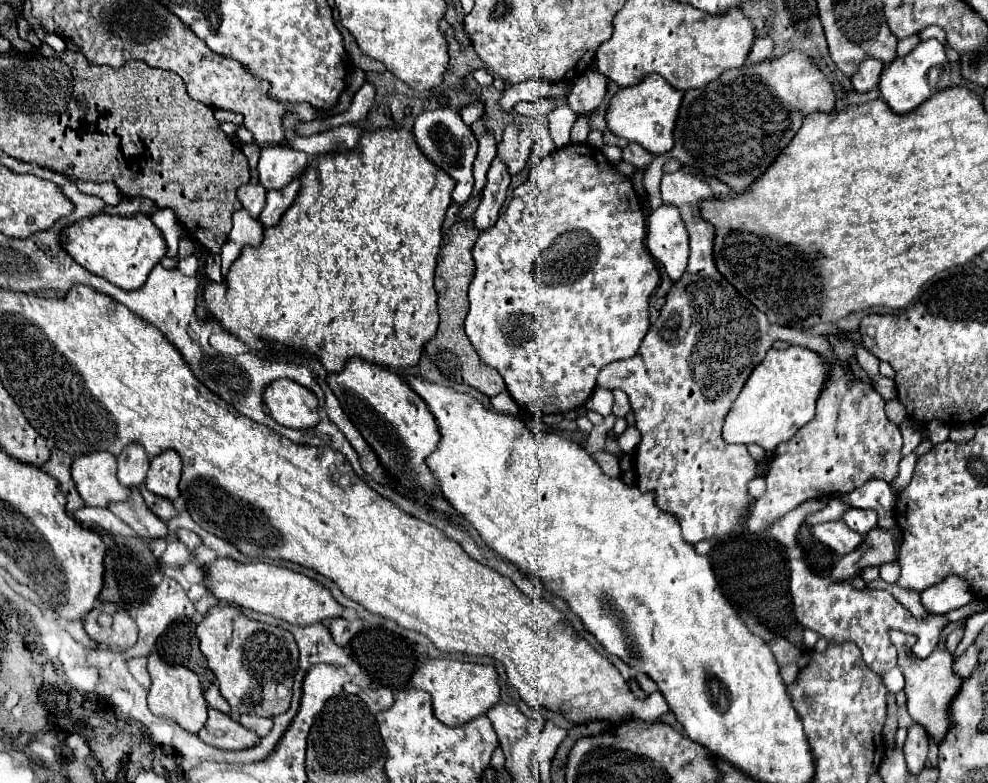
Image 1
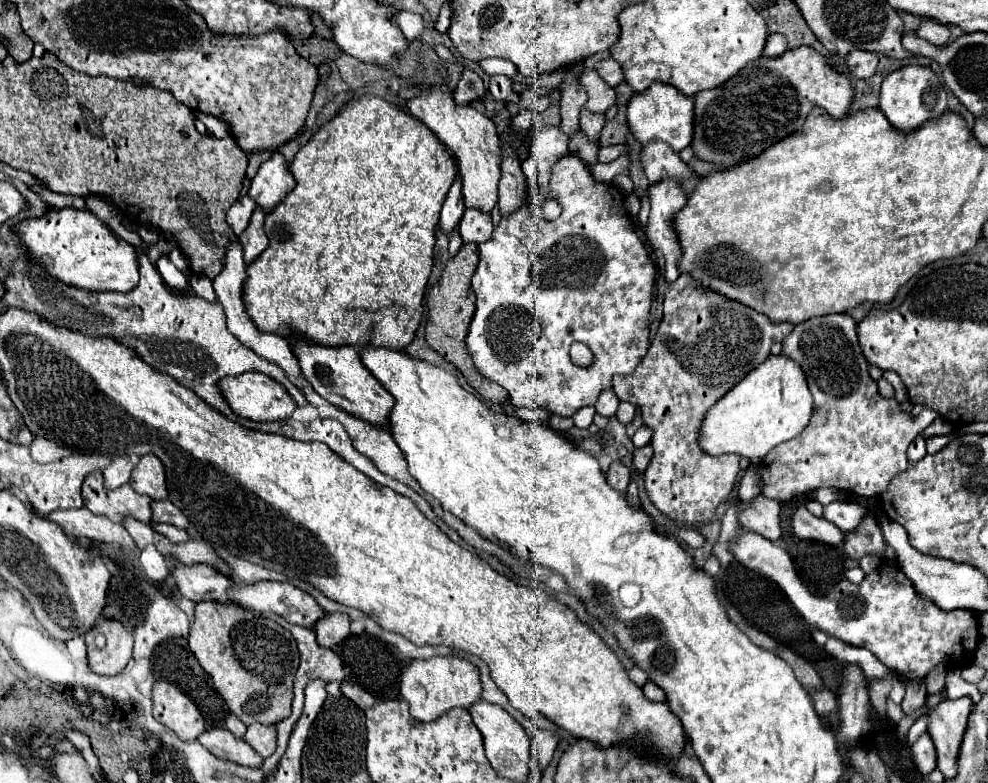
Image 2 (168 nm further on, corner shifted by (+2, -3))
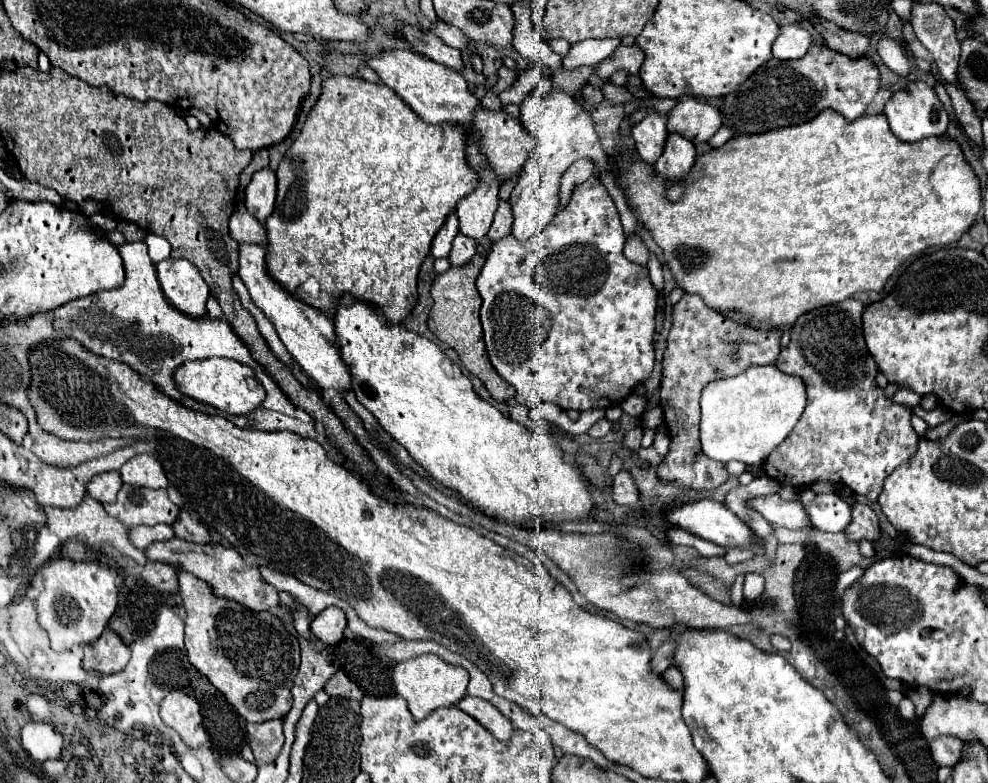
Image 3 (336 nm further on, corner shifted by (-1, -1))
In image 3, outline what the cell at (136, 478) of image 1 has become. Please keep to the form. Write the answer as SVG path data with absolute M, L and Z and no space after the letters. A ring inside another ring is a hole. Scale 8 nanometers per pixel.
M108 471L102 475L96 475L92 483L88 485L88 495L102 503L112 503L116 499L116 493L122 487L122 477L118 471Z

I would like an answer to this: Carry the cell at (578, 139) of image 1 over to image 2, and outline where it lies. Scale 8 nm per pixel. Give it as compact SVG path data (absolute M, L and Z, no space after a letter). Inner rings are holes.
M583 69L581 71L581 83L587 89L589 101L587 101L587 109L589 111L601 111L605 113L613 103L615 103L615 89L609 87L595 69Z

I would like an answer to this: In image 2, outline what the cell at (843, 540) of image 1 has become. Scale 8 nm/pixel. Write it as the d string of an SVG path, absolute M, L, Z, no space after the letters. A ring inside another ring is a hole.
M805 507L795 509L791 517L791 533L799 539L815 539L827 545L839 545L843 541L843 533L835 525L811 515Z

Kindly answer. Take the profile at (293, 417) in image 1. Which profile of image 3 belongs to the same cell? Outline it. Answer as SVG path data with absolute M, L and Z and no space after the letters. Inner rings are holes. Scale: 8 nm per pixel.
M204 359L204 361L184 363L176 371L176 381L182 393L202 403L208 403L216 409L222 409L230 415L248 415L258 407L262 407L266 399L266 391L258 381L258 377L254 375L254 369L230 359Z

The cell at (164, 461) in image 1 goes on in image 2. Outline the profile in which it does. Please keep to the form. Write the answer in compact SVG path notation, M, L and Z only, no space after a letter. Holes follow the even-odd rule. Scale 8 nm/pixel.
M143 455L135 469L131 471L133 489L141 495L149 495L151 499L167 499L167 487L165 487L165 469L159 457L155 455Z

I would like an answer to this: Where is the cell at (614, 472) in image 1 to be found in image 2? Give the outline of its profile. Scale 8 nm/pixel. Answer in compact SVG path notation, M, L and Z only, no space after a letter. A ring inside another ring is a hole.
M619 461L611 463L611 467L609 467L609 471L607 471L607 483L609 483L615 491L619 491L619 493L627 493L629 481L631 481L631 471L629 471L623 463L619 463Z

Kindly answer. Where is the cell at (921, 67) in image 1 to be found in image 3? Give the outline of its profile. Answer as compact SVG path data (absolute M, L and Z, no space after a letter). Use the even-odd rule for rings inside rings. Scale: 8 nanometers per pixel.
M912 81L906 89L896 91L884 107L884 115L888 117L892 133L906 143L914 143L932 135L944 135L948 127L948 111L944 103L936 97L936 93L924 81Z

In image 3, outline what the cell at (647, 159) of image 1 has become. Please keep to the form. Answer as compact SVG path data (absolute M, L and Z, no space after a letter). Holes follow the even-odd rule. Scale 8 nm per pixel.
M578 159L574 165L568 167L568 171L560 179L560 207L568 203L572 187L584 183L588 177L594 175L594 171L596 171L596 163L592 159Z

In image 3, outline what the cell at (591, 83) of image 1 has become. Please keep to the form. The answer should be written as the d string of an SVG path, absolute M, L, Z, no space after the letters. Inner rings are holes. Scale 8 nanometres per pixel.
M620 45L610 57L606 57L604 61L600 61L592 73L598 75L602 81L606 81L614 71L628 71L628 75L638 75L640 71L640 65L642 65L642 51L638 51L638 47L626 47L626 45Z

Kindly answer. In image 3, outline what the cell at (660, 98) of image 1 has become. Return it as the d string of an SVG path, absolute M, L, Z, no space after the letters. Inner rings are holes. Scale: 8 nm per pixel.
M692 95L678 97L678 103L672 107L666 121L666 131L678 133L694 143L708 141L720 127L718 109Z

